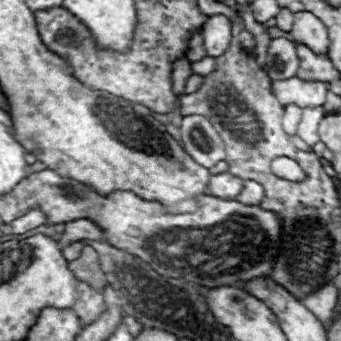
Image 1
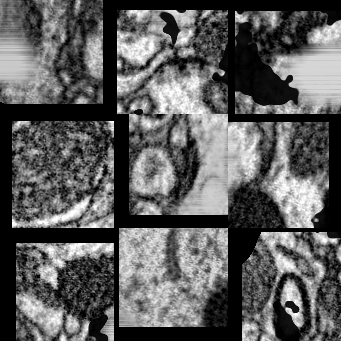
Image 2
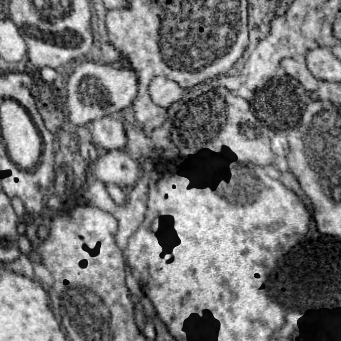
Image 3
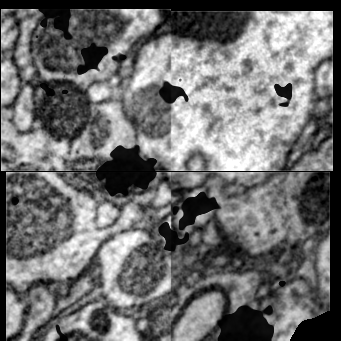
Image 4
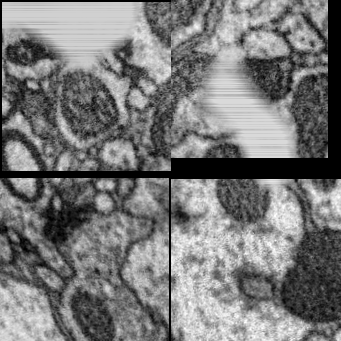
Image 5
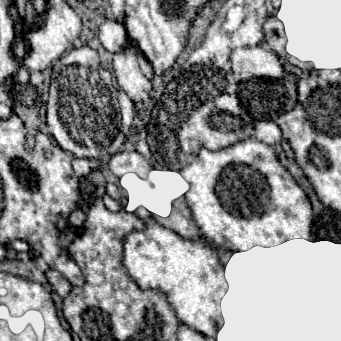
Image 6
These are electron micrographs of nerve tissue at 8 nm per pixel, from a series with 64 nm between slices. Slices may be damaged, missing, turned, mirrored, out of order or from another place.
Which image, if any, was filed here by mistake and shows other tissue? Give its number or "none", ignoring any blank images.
1

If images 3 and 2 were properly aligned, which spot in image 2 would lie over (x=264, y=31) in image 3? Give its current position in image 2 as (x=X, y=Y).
(x=104, y=207)

